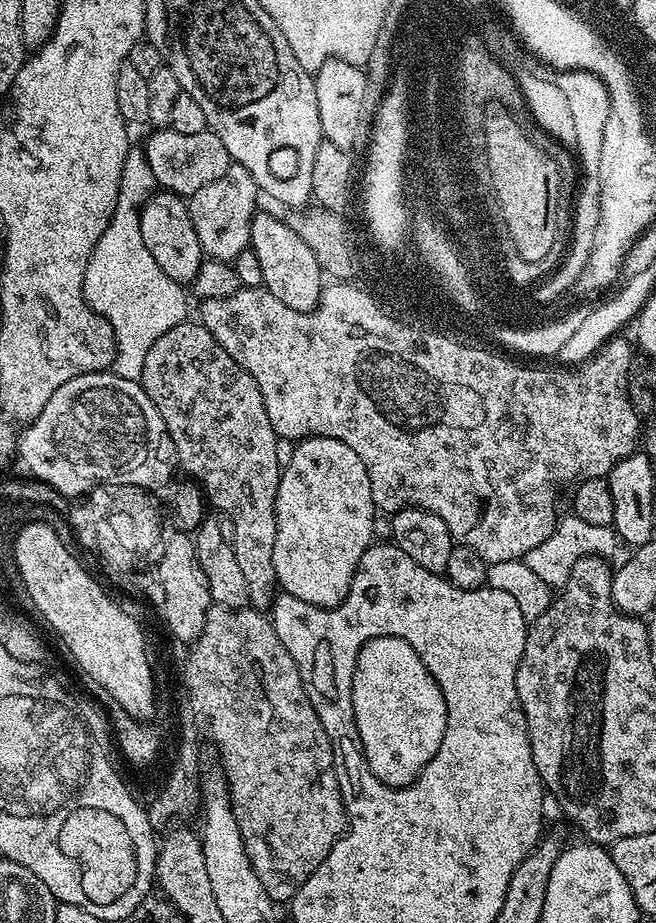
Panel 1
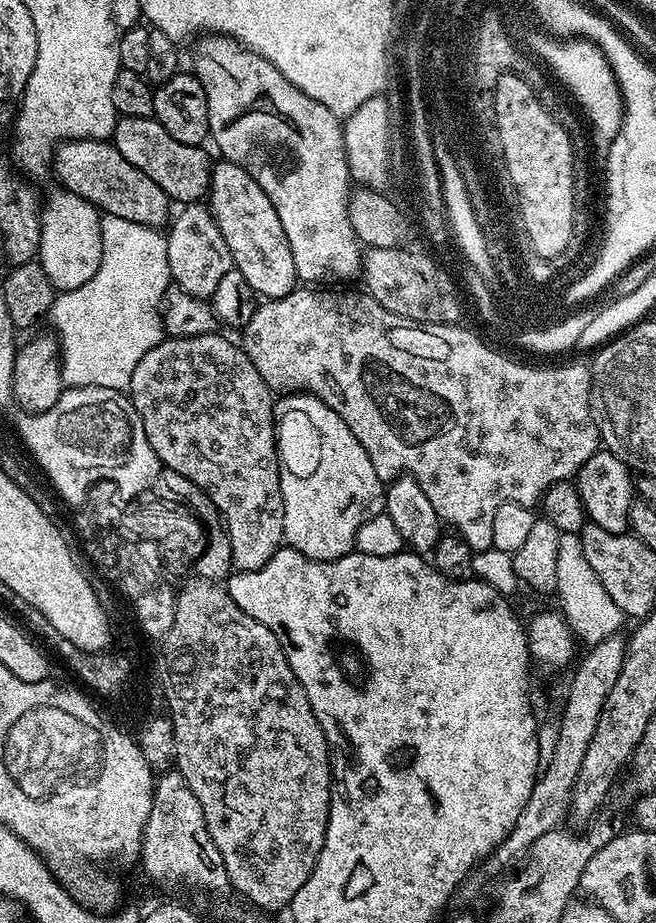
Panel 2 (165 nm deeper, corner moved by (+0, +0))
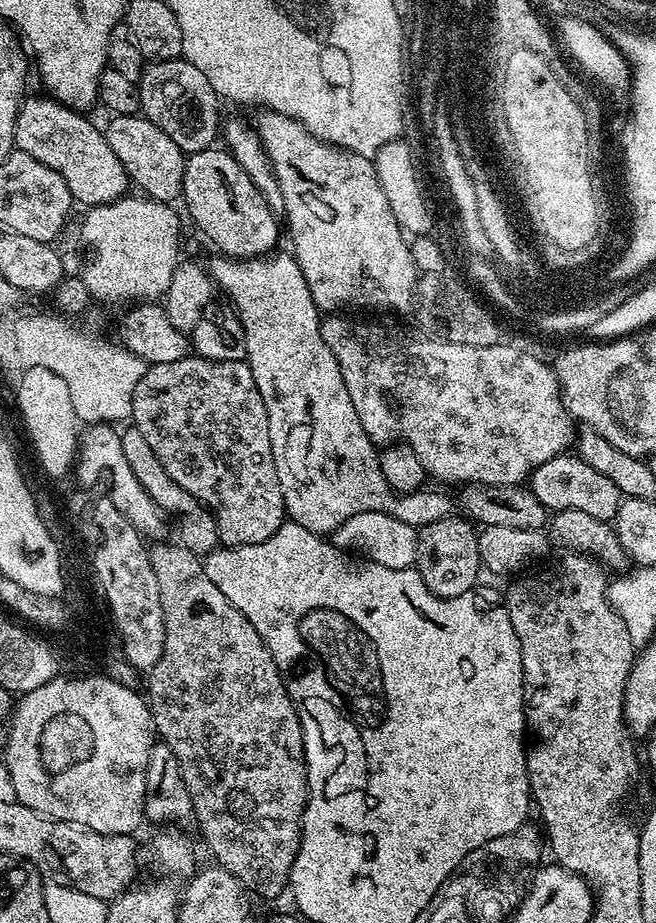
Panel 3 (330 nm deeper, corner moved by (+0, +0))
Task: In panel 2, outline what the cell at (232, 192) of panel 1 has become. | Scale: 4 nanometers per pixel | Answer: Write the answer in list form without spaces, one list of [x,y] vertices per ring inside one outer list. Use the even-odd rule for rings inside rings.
[[[207,203],[186,204],[179,211],[177,216],[175,213],[166,232],[168,265],[172,280],[175,287],[190,293],[191,296],[210,298],[214,290],[218,290],[218,282],[222,282],[222,274],[226,274],[234,267],[232,254]]]

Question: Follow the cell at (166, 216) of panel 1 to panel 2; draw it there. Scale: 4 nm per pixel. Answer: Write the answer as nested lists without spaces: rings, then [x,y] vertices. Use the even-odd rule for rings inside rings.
[[[66,140],[57,147],[51,171],[68,191],[86,198],[101,213],[126,218],[126,222],[145,224],[147,228],[163,229],[169,223],[168,195],[138,166],[130,166],[122,154],[118,154],[115,144],[108,140]]]

